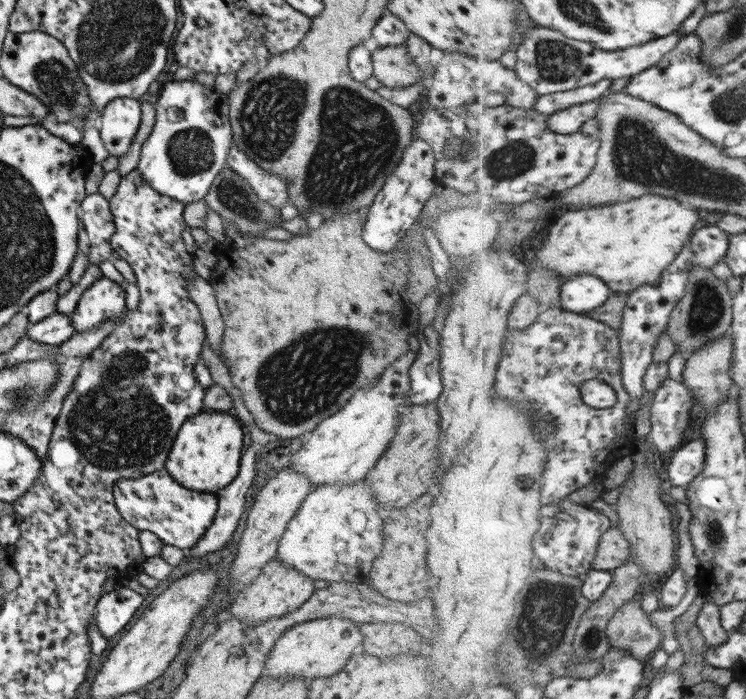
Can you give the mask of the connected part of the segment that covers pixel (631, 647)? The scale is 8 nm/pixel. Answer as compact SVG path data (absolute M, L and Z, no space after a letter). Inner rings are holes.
M637 604L621 608L606 633L612 648L622 648L641 662L656 652L663 640L663 632L651 624L649 615Z

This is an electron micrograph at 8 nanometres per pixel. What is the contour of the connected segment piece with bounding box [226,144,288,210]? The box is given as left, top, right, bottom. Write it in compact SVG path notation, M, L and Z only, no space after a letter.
M233 144L228 148L226 156L226 166L235 174L246 180L246 184L255 193L255 197L261 203L279 210L279 205L287 202L288 182L279 175L265 172L257 164L251 162L240 150L237 150Z

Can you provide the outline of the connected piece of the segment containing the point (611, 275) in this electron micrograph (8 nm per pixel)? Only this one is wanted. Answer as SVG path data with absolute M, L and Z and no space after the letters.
M645 194L641 198L619 202L615 206L569 212L555 222L547 244L535 256L537 264L530 265L545 265L557 271L563 280L577 274L597 274L599 278L605 278L605 282L609 282L609 288L613 291L631 292L643 285L658 284L668 266L678 257L683 245L691 238L693 226L700 226L702 222L695 208L689 208L675 198L657 194Z

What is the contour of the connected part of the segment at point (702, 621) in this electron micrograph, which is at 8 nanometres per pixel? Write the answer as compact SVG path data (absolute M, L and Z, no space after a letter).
M710 600L704 603L698 614L696 624L705 637L707 650L715 650L715 646L729 640L729 633L722 628L721 616L721 604Z

